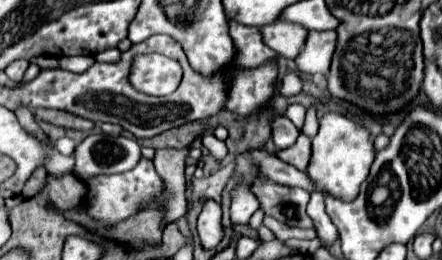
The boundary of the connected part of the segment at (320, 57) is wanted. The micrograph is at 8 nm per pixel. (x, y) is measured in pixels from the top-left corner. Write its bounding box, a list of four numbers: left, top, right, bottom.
[296,31,338,75]

